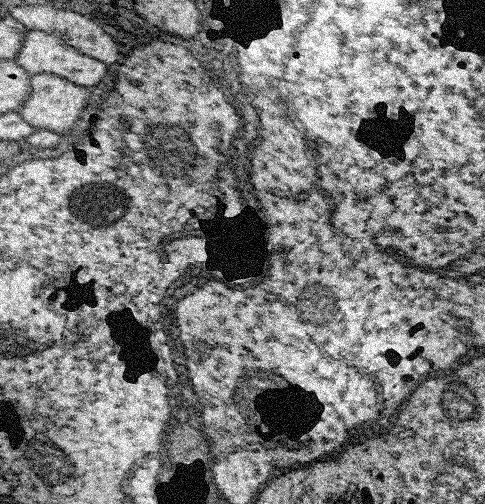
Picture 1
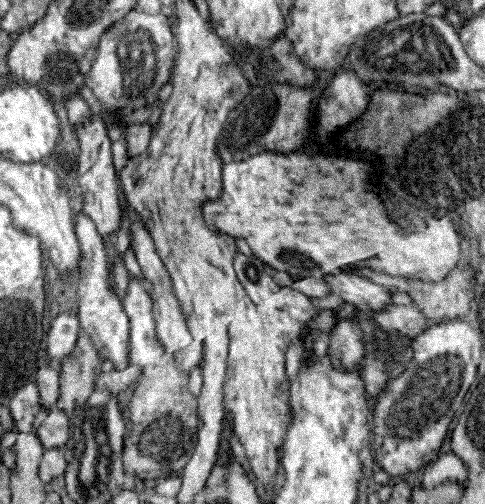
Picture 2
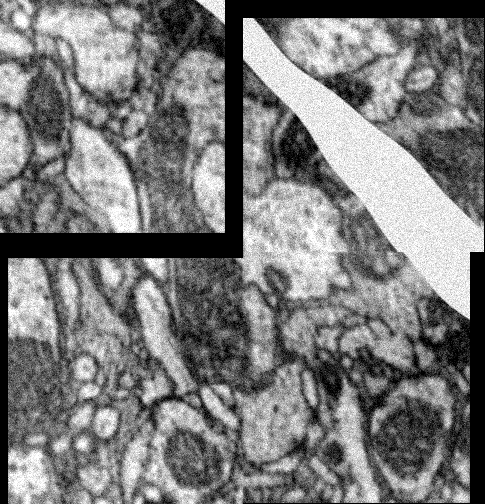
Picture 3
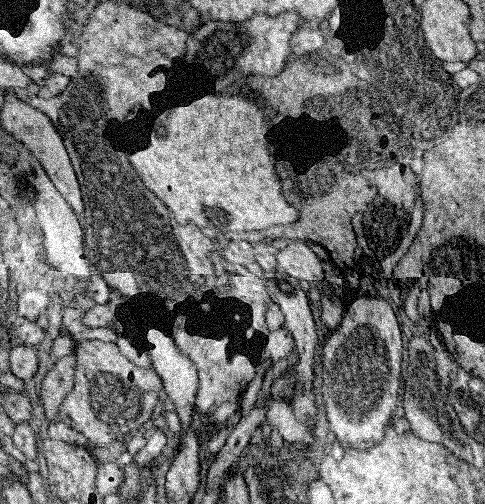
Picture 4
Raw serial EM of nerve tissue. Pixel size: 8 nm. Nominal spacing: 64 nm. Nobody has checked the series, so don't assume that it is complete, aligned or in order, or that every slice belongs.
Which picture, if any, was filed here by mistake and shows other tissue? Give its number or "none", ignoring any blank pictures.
1

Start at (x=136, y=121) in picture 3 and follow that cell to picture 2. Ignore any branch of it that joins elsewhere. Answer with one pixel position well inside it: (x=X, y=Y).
(x=139, y=140)

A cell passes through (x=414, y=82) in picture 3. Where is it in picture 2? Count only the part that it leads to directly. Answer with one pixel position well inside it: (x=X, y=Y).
(x=345, y=99)

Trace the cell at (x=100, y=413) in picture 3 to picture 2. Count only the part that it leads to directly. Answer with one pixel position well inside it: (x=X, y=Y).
(x=25, y=405)

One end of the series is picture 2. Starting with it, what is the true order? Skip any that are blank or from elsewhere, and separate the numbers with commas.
2, 4, 3

